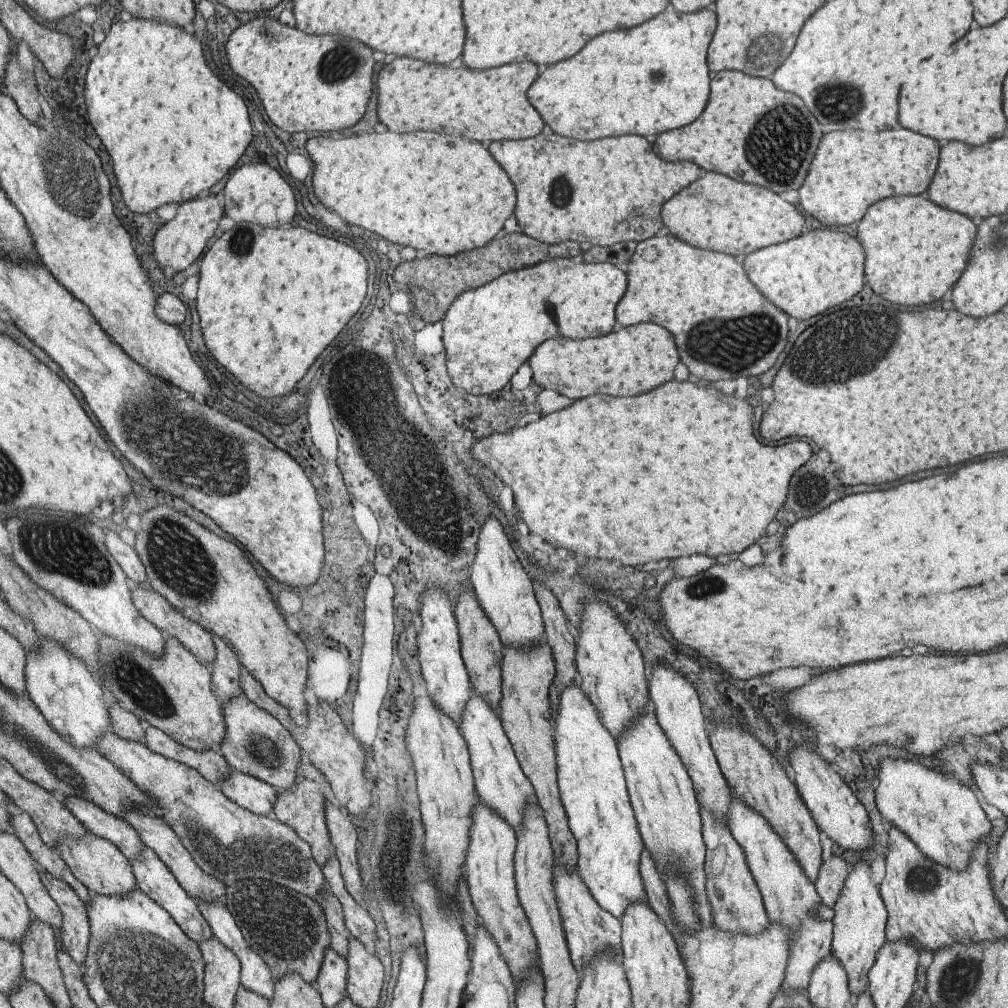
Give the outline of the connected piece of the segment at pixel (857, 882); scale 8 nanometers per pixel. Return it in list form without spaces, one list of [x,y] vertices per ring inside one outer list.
[[[862,862],[852,869],[833,908],[835,913],[831,920],[833,922],[831,954],[844,967],[851,995],[856,1001],[856,998],[866,992],[869,970],[876,962],[877,952],[887,941],[885,937],[887,910],[879,888],[872,882],[870,865]]]

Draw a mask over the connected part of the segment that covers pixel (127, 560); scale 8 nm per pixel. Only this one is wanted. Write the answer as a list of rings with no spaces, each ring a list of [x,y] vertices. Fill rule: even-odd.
[[[112,530],[104,532],[104,540],[108,546],[109,551],[117,559],[118,564],[126,571],[126,576],[129,576],[132,583],[148,585],[147,572],[144,570],[145,566],[142,564],[141,557],[133,547],[124,543],[120,539],[120,535]]]

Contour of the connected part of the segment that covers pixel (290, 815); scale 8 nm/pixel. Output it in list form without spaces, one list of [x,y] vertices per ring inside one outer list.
[[[312,763],[298,765],[296,783],[286,792],[278,795],[274,803],[271,815],[276,816],[279,821],[289,824],[298,834],[312,846],[313,859],[321,866],[334,855],[333,844],[329,837],[328,825],[325,821],[325,802],[322,786],[328,785],[326,776]]]

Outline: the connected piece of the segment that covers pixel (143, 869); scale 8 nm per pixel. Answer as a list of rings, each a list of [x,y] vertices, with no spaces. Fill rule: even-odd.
[[[144,847],[135,859],[129,860],[129,863],[136,877],[137,887],[157,901],[162,908],[165,908],[188,936],[198,943],[211,938],[213,931],[204,914],[200,911],[200,906],[182,888],[177,877],[173,875],[173,872],[170,872],[169,867],[161,860],[161,857],[151,848]]]

